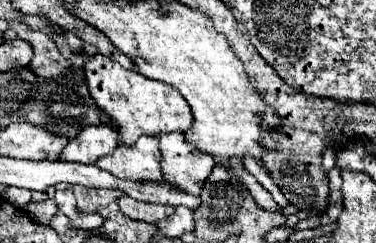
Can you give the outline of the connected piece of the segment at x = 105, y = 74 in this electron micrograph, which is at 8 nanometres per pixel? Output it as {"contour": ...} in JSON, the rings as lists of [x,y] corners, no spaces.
{"contour":[[[95,54],[85,62],[85,80],[95,104],[105,116],[109,116],[113,130],[119,134],[119,142],[125,146],[133,146],[139,136],[189,130],[193,122],[189,104],[177,90],[165,86],[163,82],[149,80],[135,70],[125,70],[121,64],[109,60],[103,54]]]}

